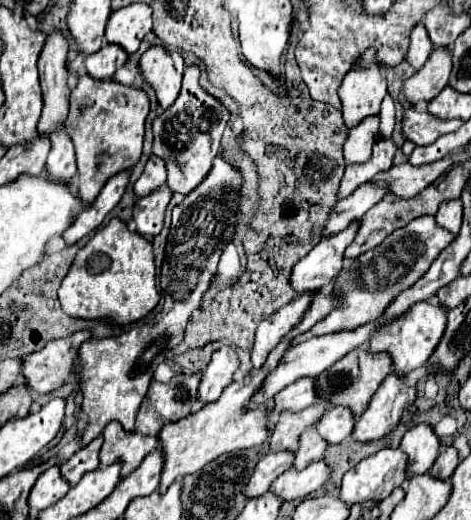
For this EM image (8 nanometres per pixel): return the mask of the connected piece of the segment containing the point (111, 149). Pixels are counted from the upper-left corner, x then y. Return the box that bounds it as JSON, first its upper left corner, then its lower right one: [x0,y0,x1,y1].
[65,75,149,203]

